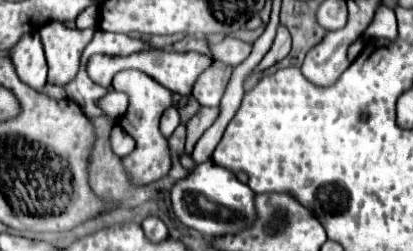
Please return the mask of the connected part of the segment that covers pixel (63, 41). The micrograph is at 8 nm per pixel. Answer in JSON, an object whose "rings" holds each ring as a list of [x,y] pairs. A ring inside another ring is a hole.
{"rings":[[[62,22],[40,28],[40,40],[48,60],[48,82],[66,86],[78,72],[80,54],[96,30],[70,30]]]}

